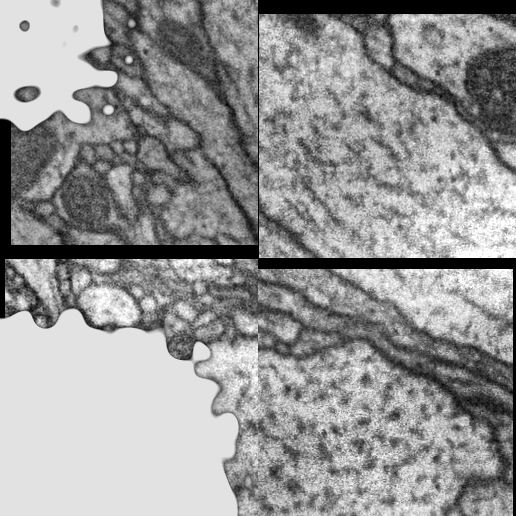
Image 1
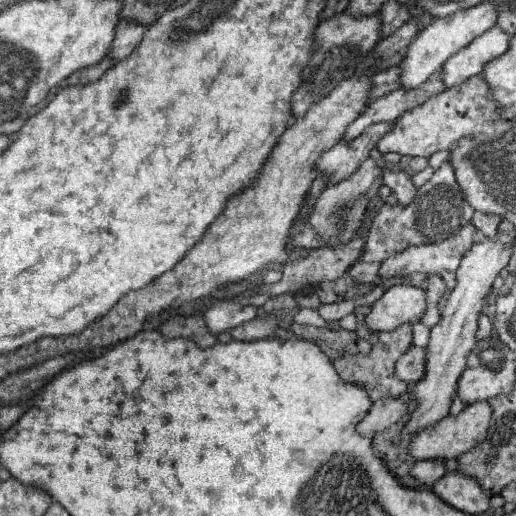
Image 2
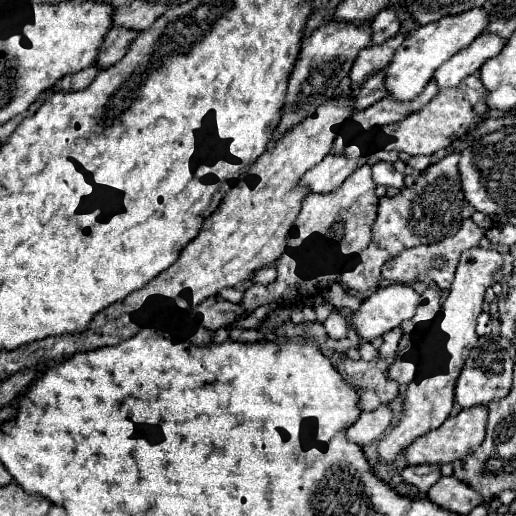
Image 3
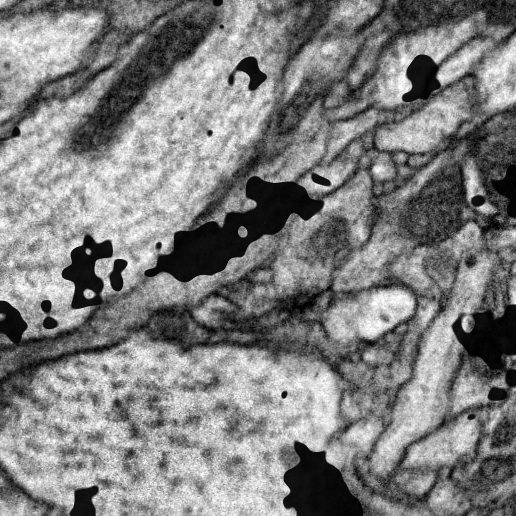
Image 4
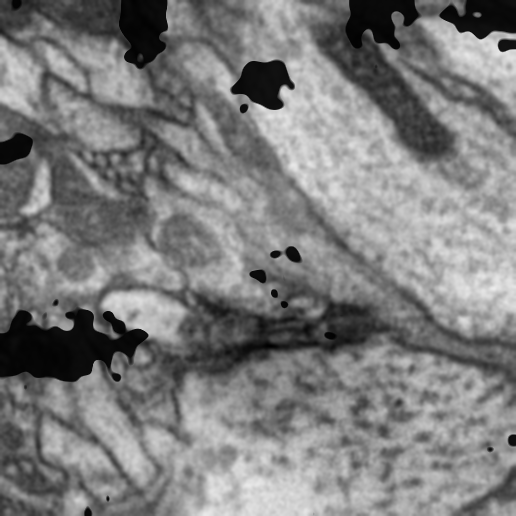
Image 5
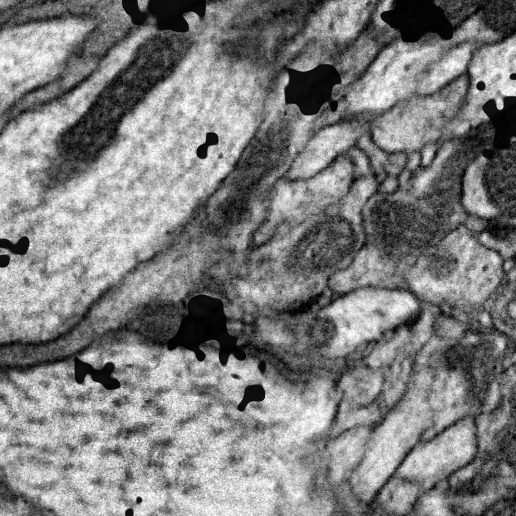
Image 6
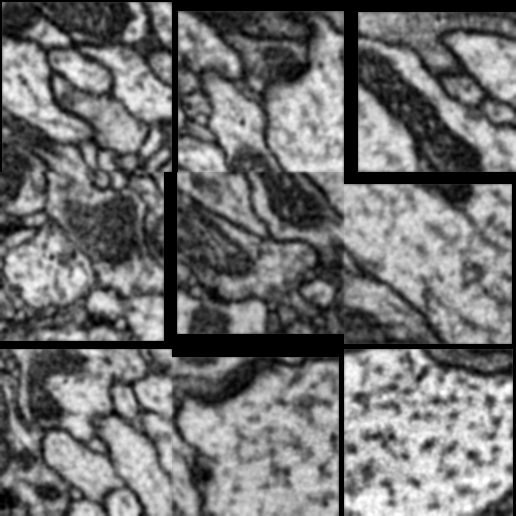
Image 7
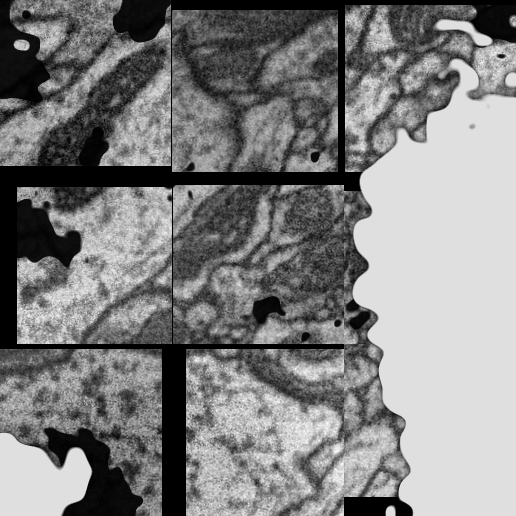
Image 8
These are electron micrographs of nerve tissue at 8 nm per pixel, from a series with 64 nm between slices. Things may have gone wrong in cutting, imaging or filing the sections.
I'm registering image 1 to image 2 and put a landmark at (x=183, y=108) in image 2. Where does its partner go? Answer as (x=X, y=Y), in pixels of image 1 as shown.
(x=332, y=122)

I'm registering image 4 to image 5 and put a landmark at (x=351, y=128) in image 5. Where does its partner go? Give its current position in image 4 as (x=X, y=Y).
(x=164, y=128)

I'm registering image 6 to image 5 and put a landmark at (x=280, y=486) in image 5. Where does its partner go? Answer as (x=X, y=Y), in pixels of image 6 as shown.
(x=235, y=486)

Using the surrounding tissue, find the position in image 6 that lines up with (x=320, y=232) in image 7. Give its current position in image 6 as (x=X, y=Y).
(x=200, y=242)

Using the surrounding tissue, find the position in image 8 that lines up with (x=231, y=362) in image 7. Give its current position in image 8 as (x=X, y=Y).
(x=293, y=355)

